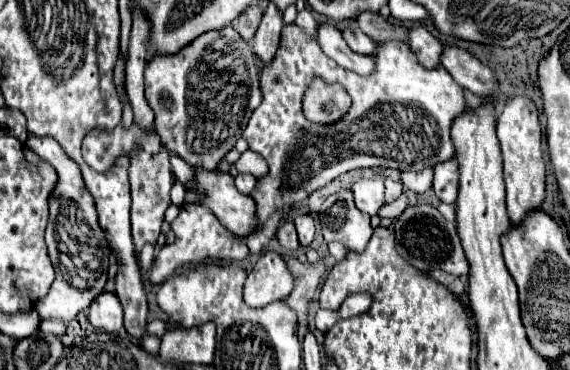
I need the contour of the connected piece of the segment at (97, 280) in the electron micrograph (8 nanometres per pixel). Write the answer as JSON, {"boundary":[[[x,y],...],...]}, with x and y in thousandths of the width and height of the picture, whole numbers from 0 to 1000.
{"boundary":[[[51,370],[44,386],[61,419],[68,419],[75,435],[96,451],[104,489],[96,516],[89,522],[86,559],[86,608],[82,608],[82,662],[86,689],[96,722],[96,759],[86,776],[82,803],[72,803],[68,819],[61,819],[61,835],[75,862],[107,862],[125,868],[135,857],[139,841],[160,824],[160,814],[181,786],[181,770],[188,759],[188,727],[191,727],[191,689],[195,668],[184,646],[184,630],[177,624],[170,603],[170,570],[167,570],[167,538],[153,516],[146,473],[139,462],[139,446],[118,424],[118,414],[96,386],[89,370]]]}

